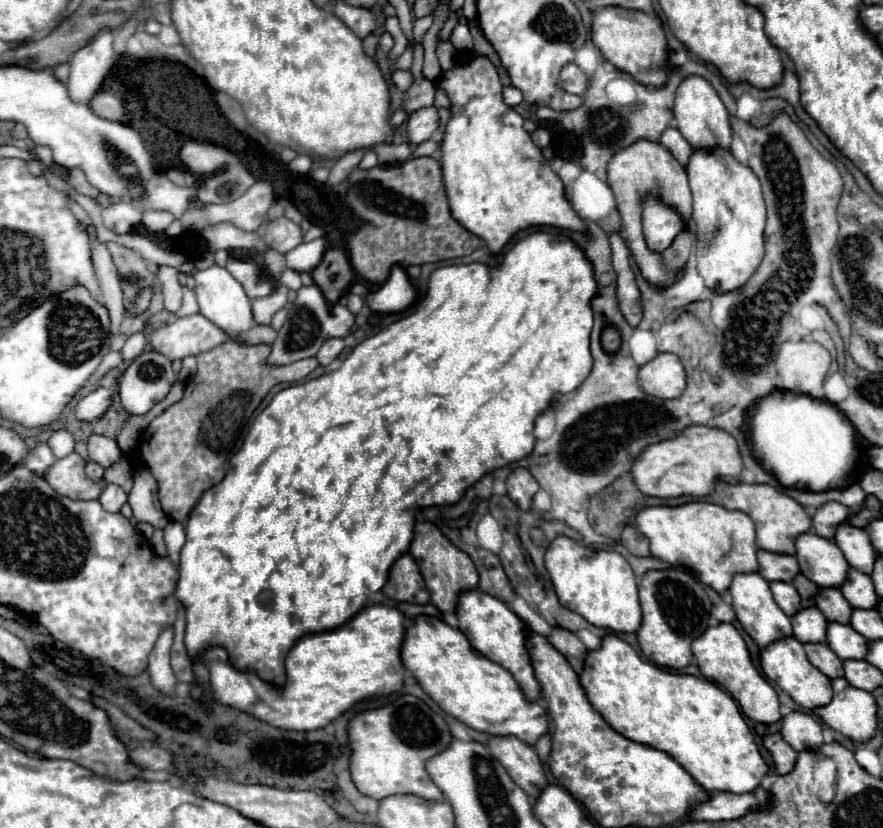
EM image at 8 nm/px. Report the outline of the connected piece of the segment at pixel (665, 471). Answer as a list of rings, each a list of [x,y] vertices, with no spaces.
[[[692,424],[678,432],[674,438],[660,440],[644,448],[640,458],[634,460],[630,474],[638,490],[646,496],[676,498],[676,496],[706,496],[712,492],[716,480],[738,482],[742,470],[742,458],[736,440],[724,430]]]

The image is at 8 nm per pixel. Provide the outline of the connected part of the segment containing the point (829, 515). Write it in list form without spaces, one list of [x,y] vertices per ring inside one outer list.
[[[826,502],[826,504],[816,508],[816,514],[812,516],[812,530],[818,536],[824,536],[824,538],[832,540],[836,524],[846,522],[848,516],[850,516],[850,508],[846,508],[844,504],[840,504],[840,502]]]

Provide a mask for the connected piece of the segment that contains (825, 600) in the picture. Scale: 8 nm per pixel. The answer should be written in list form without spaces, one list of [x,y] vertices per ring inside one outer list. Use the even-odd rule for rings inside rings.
[[[820,588],[816,594],[816,608],[830,620],[848,624],[848,616],[852,612],[852,606],[844,600],[840,588]]]

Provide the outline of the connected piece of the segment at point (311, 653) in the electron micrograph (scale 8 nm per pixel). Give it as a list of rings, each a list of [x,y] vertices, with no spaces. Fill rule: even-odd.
[[[178,606],[178,617],[174,622],[174,644],[172,644],[172,668],[176,672],[178,682],[184,684],[196,684],[192,666],[196,662],[204,664],[210,672],[210,680],[208,680],[208,694],[212,700],[216,700],[222,706],[230,706],[242,712],[248,712],[252,716],[256,716],[258,720],[276,726],[276,728],[284,728],[284,730],[318,730],[324,728],[326,724],[330,724],[330,720],[336,720],[342,712],[346,712],[348,708],[352,708],[356,702],[368,698],[368,696],[382,696],[382,694],[390,694],[390,692],[398,692],[404,684],[404,666],[400,662],[400,646],[402,646],[402,638],[404,638],[404,614],[394,608],[394,606],[366,606],[364,610],[360,610],[352,620],[348,620],[346,624],[334,628],[334,630],[326,630],[326,632],[314,632],[314,634],[306,634],[298,640],[298,648],[296,644],[292,646],[292,652],[288,652],[286,656],[286,682],[282,686],[264,682],[262,678],[258,678],[252,672],[240,672],[236,670],[230,662],[228,662],[228,652],[222,646],[208,646],[206,650],[202,650],[198,654],[198,658],[192,658],[184,646],[184,630],[186,630],[186,618],[184,618],[184,606]]]

